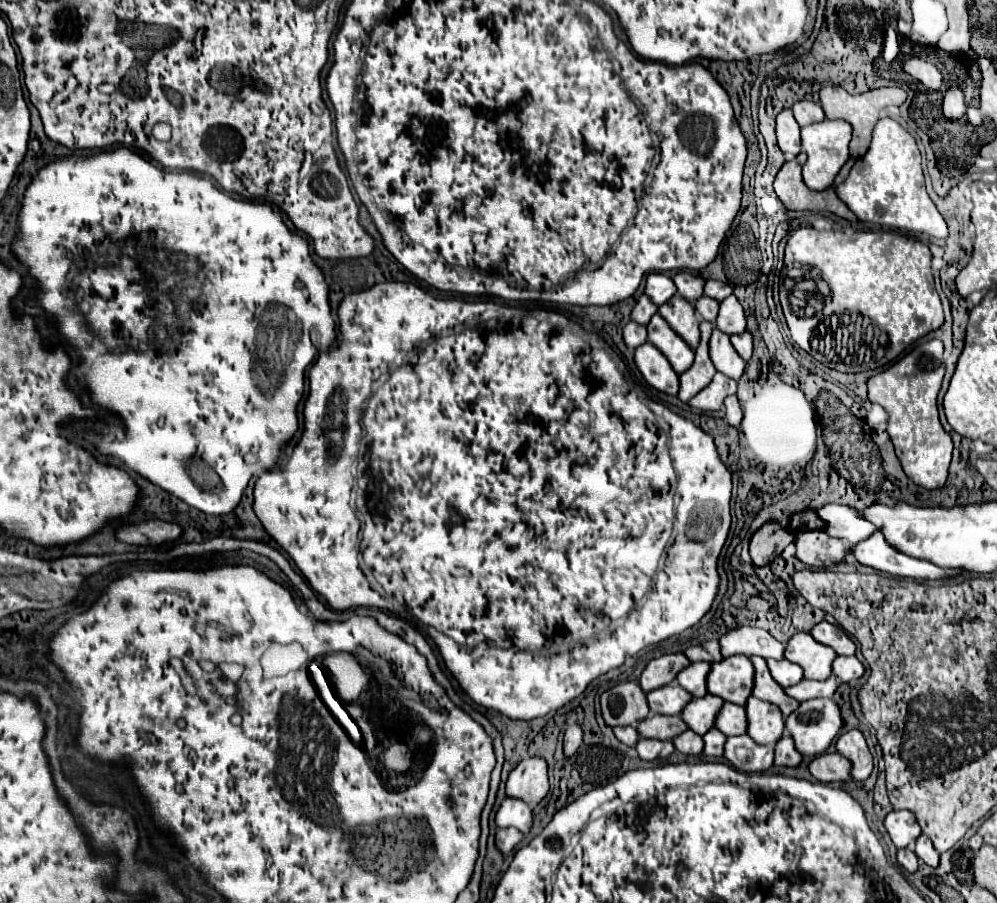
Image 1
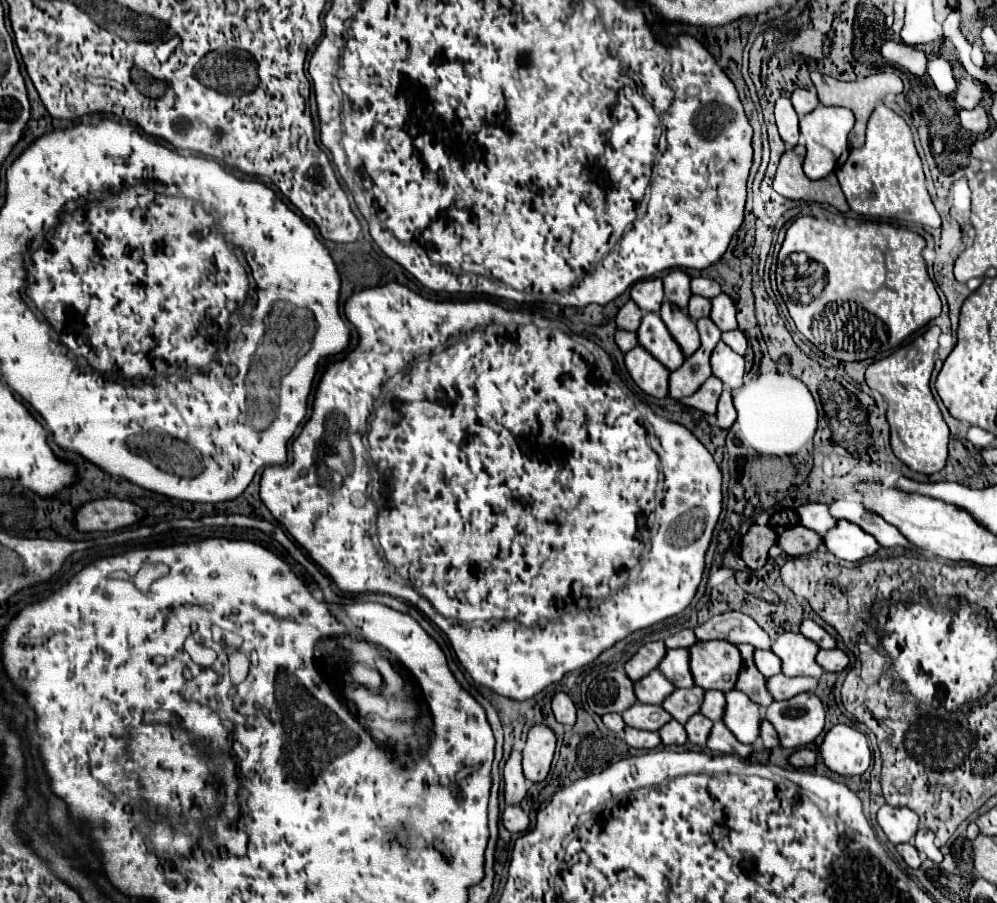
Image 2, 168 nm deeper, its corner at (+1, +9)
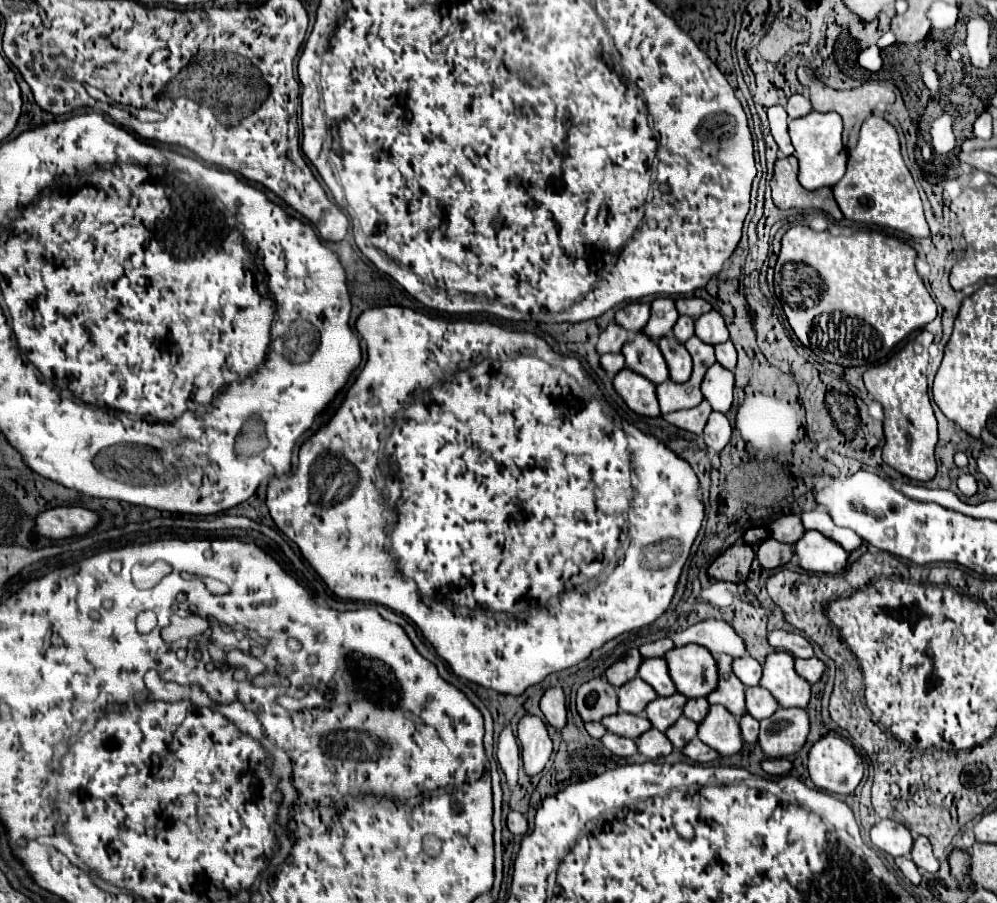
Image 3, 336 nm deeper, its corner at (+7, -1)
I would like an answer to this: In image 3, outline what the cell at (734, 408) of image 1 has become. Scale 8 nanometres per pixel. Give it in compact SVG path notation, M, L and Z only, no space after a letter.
M713 411L707 425L705 425L705 431L703 431L703 441L709 449L713 449L715 453L723 451L723 447L729 443L731 439L731 425L729 425L729 419L723 415L723 413L717 413Z

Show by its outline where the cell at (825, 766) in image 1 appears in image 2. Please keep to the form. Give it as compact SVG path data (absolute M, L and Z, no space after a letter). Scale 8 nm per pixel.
M809 747L797 751L797 753L793 753L793 755L789 757L789 763L791 763L793 767L801 767L801 769L805 769L805 767L815 767L819 761L821 761L821 753L813 751L813 749L809 749Z

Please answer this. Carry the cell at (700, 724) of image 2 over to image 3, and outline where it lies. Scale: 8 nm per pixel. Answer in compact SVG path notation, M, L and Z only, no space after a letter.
M679 717L677 723L673 723L665 731L665 735L673 743L675 749L681 749L685 743L689 743L697 735L697 723L691 721L691 719L687 719L687 717Z

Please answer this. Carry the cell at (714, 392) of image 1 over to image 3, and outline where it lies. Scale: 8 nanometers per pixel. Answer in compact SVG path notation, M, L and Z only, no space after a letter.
M701 401L701 405L693 407L693 409L685 409L685 411L675 411L675 413L667 413L667 415L661 415L667 423L683 429L683 431L689 431L689 433L695 433L695 435L701 435L703 433L703 427L707 423L711 415L711 407L707 401Z

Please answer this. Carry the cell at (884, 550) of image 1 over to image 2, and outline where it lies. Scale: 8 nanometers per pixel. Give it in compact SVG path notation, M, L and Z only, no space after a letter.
M839 521L835 529L823 535L823 545L829 553L845 561L861 561L885 549L883 545L877 545L875 537L871 537L851 521Z

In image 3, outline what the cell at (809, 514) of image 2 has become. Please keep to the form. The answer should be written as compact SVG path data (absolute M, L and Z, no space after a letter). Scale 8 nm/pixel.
M785 515L785 517L779 517L775 521L771 521L767 525L767 531L771 531L771 537L781 541L781 543L795 543L801 539L801 535L805 533L801 521L797 515Z

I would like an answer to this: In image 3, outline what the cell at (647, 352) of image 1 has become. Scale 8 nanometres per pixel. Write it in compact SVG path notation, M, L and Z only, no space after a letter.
M629 369L619 371L613 377L613 387L617 395L625 401L625 405L643 417L659 417L659 405L655 397L655 385L651 385L645 377L635 375Z

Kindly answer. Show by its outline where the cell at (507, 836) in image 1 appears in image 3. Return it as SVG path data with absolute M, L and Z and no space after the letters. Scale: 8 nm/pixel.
M509 811L507 827L513 835L525 835L527 833L527 819L519 811Z

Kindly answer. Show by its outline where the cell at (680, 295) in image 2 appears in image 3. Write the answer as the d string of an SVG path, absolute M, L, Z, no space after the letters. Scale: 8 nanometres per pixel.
M657 297L651 303L651 319L647 321L647 327L643 327L643 333L651 341L659 341L663 337L669 337L677 317L679 317L679 313L675 309L675 303L669 297Z

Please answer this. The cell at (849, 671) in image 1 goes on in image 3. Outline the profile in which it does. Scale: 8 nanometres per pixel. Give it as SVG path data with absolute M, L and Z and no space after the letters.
M817 657L811 659L795 659L795 671L809 683L817 683L825 671L823 661L819 661Z

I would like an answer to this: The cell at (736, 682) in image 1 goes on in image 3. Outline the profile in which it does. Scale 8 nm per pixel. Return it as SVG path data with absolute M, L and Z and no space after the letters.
M683 645L665 655L669 675L685 697L707 697L717 685L717 667L711 653L699 645Z

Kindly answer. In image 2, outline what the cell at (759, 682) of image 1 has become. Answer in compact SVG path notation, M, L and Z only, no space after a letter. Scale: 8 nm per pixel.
M741 645L741 659L743 659L743 667L739 671L739 681L737 681L737 689L743 693L749 693L749 697L761 705L763 709L769 707L773 703L773 697L769 697L769 689L765 689L765 677L761 675L761 671L757 669L757 665L753 665L753 651L755 647L751 645Z

